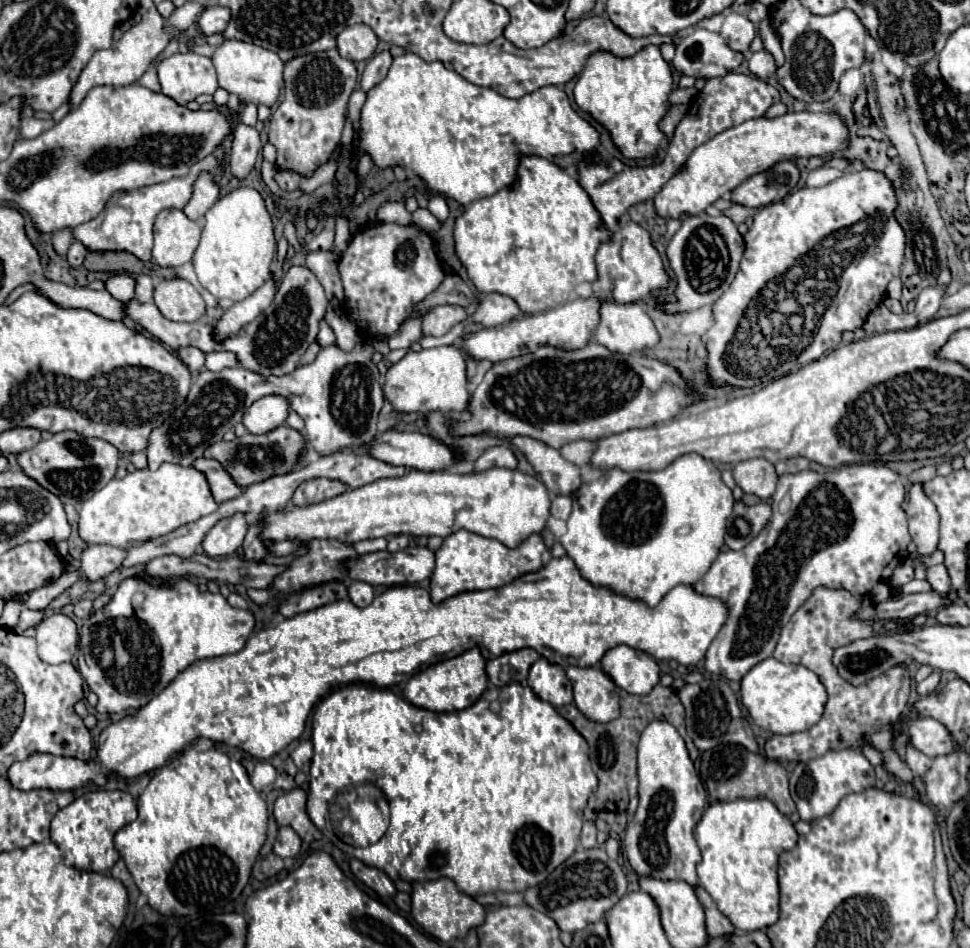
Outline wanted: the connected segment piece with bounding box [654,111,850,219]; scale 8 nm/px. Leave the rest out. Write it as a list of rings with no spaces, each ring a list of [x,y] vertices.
[[[800,111],[784,113],[774,119],[748,119],[694,149],[682,171],[678,171],[678,175],[674,175],[654,197],[656,211],[666,219],[674,219],[684,213],[704,213],[718,197],[730,193],[748,177],[762,173],[780,161],[836,155],[848,147],[848,139],[850,131],[846,121],[832,111]]]

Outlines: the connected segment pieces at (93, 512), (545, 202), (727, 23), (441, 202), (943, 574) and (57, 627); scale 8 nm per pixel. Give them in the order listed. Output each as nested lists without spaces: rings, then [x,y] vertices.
[[[162,463],[156,471],[138,469],[128,473],[124,479],[112,479],[106,487],[96,491],[80,511],[78,531],[80,537],[90,545],[108,543],[120,549],[130,549],[146,539],[162,537],[180,525],[210,515],[216,509],[218,503],[214,501],[202,471]]]
[[[522,157],[518,171],[520,177],[516,183],[466,207],[456,219],[454,239],[456,253],[468,271],[468,279],[480,293],[496,291],[508,295],[524,313],[532,315],[566,303],[566,297],[576,285],[596,279],[595,254],[599,245],[609,240],[613,232],[604,227],[600,213],[578,179],[552,161],[542,157]]]
[[[730,13],[730,15],[726,15],[726,19],[724,19],[724,23],[722,23],[720,35],[724,37],[724,41],[726,41],[734,51],[748,53],[750,41],[752,41],[754,35],[756,35],[756,25],[754,25],[746,15]]]
[[[440,195],[432,197],[432,199],[428,201],[428,209],[440,219],[440,223],[444,223],[444,221],[448,219],[448,203],[446,203],[444,197],[440,197]]]
[[[934,565],[934,567],[928,567],[926,571],[928,575],[928,583],[932,585],[934,591],[938,593],[948,593],[950,591],[950,575],[948,575],[948,569],[944,565]]]
[[[54,613],[36,627],[38,657],[48,665],[66,663],[78,651],[78,627],[76,623],[62,613]]]

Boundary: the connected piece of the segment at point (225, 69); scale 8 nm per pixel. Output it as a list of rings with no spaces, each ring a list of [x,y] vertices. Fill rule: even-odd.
[[[224,41],[214,49],[212,63],[218,73],[218,85],[224,87],[228,93],[234,93],[240,97],[244,103],[254,103],[254,105],[266,105],[272,107],[278,97],[280,89],[284,85],[282,71],[284,63],[278,59],[276,53],[266,51],[262,47],[254,47],[254,43],[242,43],[242,41]]]

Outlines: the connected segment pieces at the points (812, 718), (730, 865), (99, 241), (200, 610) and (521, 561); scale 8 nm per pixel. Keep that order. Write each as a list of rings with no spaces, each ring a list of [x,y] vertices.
[[[774,657],[760,661],[742,677],[739,695],[741,704],[748,709],[748,715],[754,719],[754,723],[778,735],[810,729],[820,721],[828,699],[826,689],[814,671],[802,665],[780,663]]]
[[[736,799],[736,801],[716,801],[712,803],[698,827],[696,827],[696,841],[702,851],[702,861],[698,863],[698,877],[700,885],[710,893],[718,909],[734,923],[736,929],[740,931],[758,931],[774,925],[778,921],[778,901],[780,901],[780,891],[778,891],[778,857],[782,851],[790,851],[796,847],[798,833],[794,825],[788,821],[786,815],[782,815],[774,803],[768,799]]]
[[[210,155],[204,161],[196,163],[186,177],[174,177],[170,181],[140,187],[130,193],[118,191],[110,197],[110,201],[106,203],[104,211],[98,217],[94,217],[92,221],[82,223],[74,229],[74,239],[78,239],[84,247],[88,247],[92,251],[130,251],[138,259],[150,261],[150,257],[152,257],[152,225],[154,225],[156,215],[168,207],[184,209],[192,197],[192,187],[194,187],[194,181],[198,179],[198,175],[202,171],[208,171],[214,175],[216,169],[218,169],[218,159]]]
[[[124,579],[110,603],[94,611],[80,627],[80,673],[90,691],[98,695],[98,713],[122,713],[144,707],[152,697],[162,693],[178,673],[196,661],[212,659],[240,651],[254,629],[254,617],[248,609],[232,607],[220,593],[200,593],[194,583],[176,583],[172,589],[150,587],[138,579]]]
[[[456,531],[448,535],[442,547],[436,551],[436,569],[430,577],[430,595],[434,603],[442,603],[464,591],[482,591],[482,589],[498,589],[514,579],[534,573],[544,565],[546,545],[540,535],[530,535],[520,547],[510,549],[502,545],[498,539],[482,537],[470,531]]]

